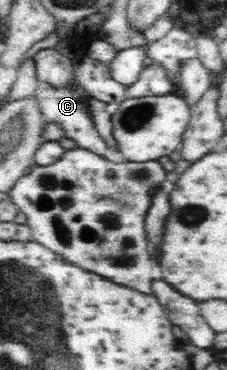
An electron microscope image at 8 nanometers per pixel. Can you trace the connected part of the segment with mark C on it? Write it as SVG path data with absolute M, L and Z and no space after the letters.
M74 78L70 82L70 86L68 84L53 86L49 82L42 82L36 88L34 94L40 111L44 115L44 120L49 123L49 127L60 128L63 131L64 138L74 141L74 144L80 148L94 151L110 162L122 163L126 161L122 153L116 148L110 148L98 133L94 115L90 114L92 112L90 111L90 100L93 98L81 84L74 84Z

